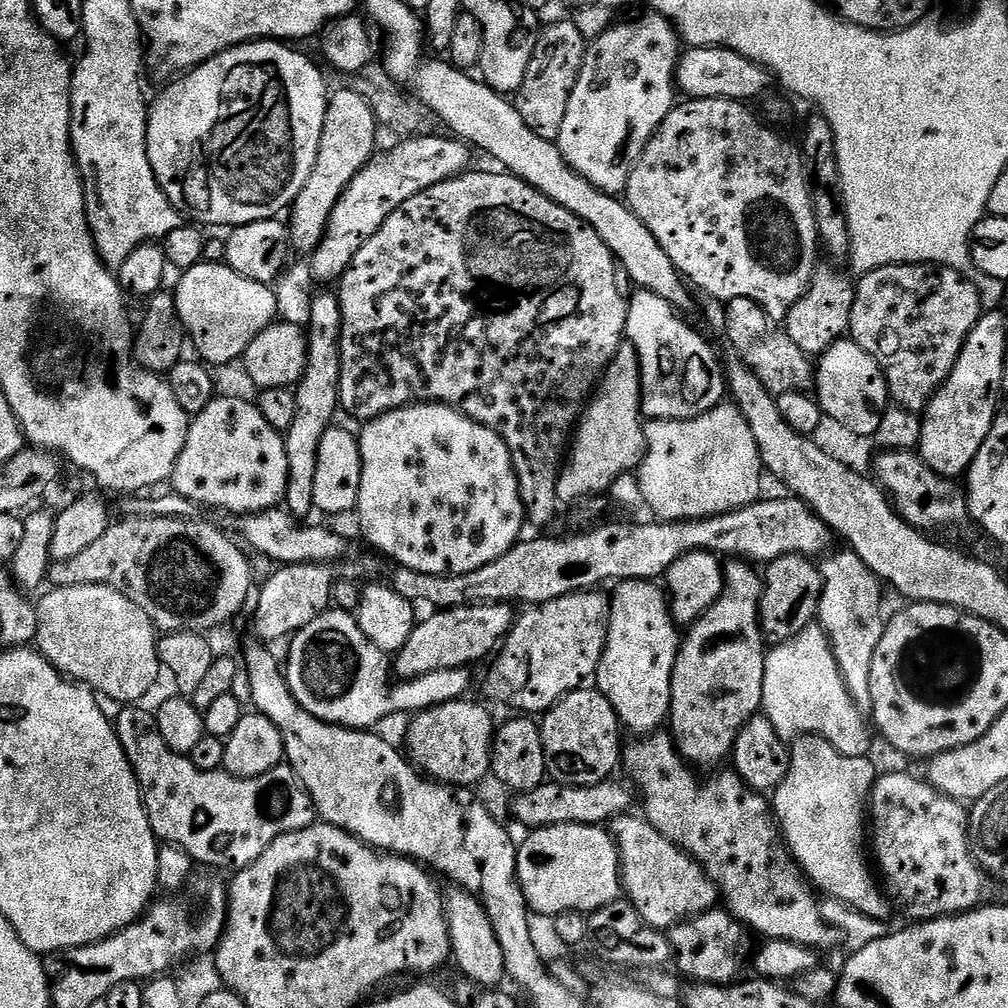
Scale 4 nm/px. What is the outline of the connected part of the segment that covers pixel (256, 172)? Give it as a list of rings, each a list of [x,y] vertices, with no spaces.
[[[253,40],[250,44],[240,44],[229,52],[220,52],[204,64],[193,68],[191,72],[181,75],[156,101],[151,101],[148,109],[148,157],[150,166],[173,206],[180,211],[181,217],[190,219],[197,225],[209,224],[212,228],[231,230],[259,220],[274,220],[287,213],[298,198],[310,170],[314,170],[314,158],[318,158],[318,142],[322,138],[322,126],[326,122],[330,88],[324,85],[324,76],[320,68],[308,56],[295,52],[295,47],[279,40]]]

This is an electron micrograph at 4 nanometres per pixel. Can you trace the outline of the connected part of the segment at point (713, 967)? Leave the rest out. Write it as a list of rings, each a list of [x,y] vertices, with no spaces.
[[[727,910],[704,912],[691,920],[675,924],[670,929],[670,939],[674,964],[680,967],[679,975],[684,978],[689,976],[689,981],[702,984],[733,983],[741,975],[739,972],[746,968],[750,956],[748,936],[750,937],[749,929]]]

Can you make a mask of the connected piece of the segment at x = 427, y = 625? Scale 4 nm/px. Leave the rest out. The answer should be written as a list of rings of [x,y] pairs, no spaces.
[[[475,604],[465,608],[436,610],[428,615],[432,616],[425,620],[423,617],[417,623],[414,634],[410,634],[406,646],[395,653],[394,672],[400,675],[397,677],[401,681],[425,676],[434,670],[468,668],[479,660],[487,661],[497,651],[504,637],[512,631],[514,623],[514,608],[511,604]]]

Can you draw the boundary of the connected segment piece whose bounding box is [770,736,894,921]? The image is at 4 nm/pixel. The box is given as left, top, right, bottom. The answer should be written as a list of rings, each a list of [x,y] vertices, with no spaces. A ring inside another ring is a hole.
[[[798,736],[790,744],[790,766],[786,778],[776,787],[770,803],[780,835],[784,837],[792,859],[800,865],[813,889],[820,894],[825,892],[823,895],[827,899],[842,902],[870,918],[887,921],[894,908],[887,895],[878,887],[870,863],[870,852],[866,847],[866,821],[870,816],[872,788],[876,784],[876,778],[874,765],[867,756],[842,754],[821,736]]]

